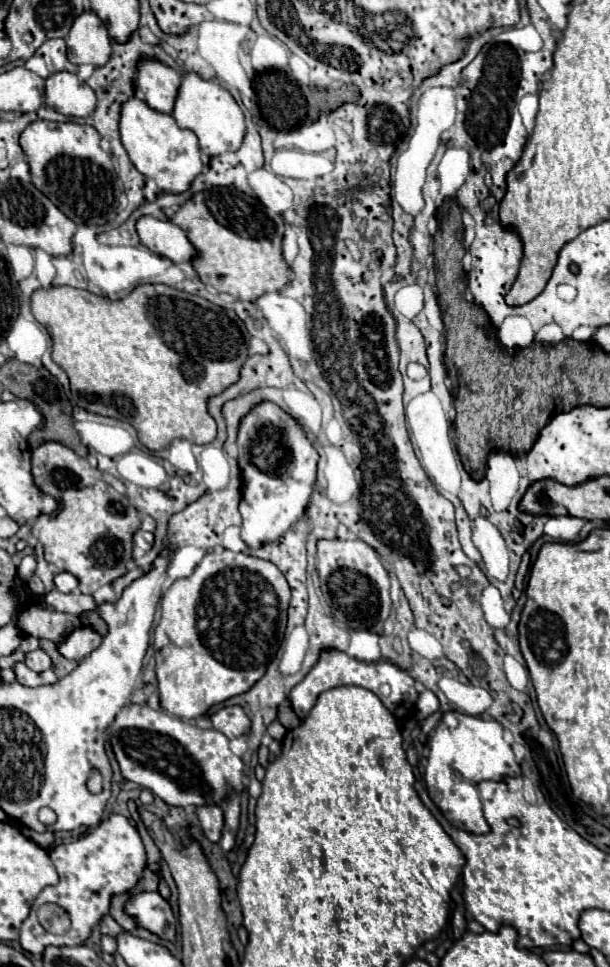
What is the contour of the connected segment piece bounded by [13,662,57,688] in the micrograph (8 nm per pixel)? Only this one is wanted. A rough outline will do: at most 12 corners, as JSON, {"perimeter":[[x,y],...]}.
{"perimeter":[[23,662],[13,666],[17,682],[29,688],[53,684],[53,670],[33,672]]}

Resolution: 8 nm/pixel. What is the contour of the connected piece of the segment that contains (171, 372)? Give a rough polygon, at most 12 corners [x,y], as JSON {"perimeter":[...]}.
{"perimeter":[[141,284],[39,288],[31,310],[79,408],[143,446],[217,434],[233,310]]}

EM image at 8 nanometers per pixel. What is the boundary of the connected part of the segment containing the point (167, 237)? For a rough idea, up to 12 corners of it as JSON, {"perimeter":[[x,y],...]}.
{"perimeter":[[141,216],[143,246],[173,262],[197,254],[185,232],[167,220]]}

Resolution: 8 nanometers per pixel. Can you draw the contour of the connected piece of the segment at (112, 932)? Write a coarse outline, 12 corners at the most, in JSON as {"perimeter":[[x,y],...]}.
{"perimeter":[[111,916],[101,920],[101,934],[117,938],[125,932]]}

